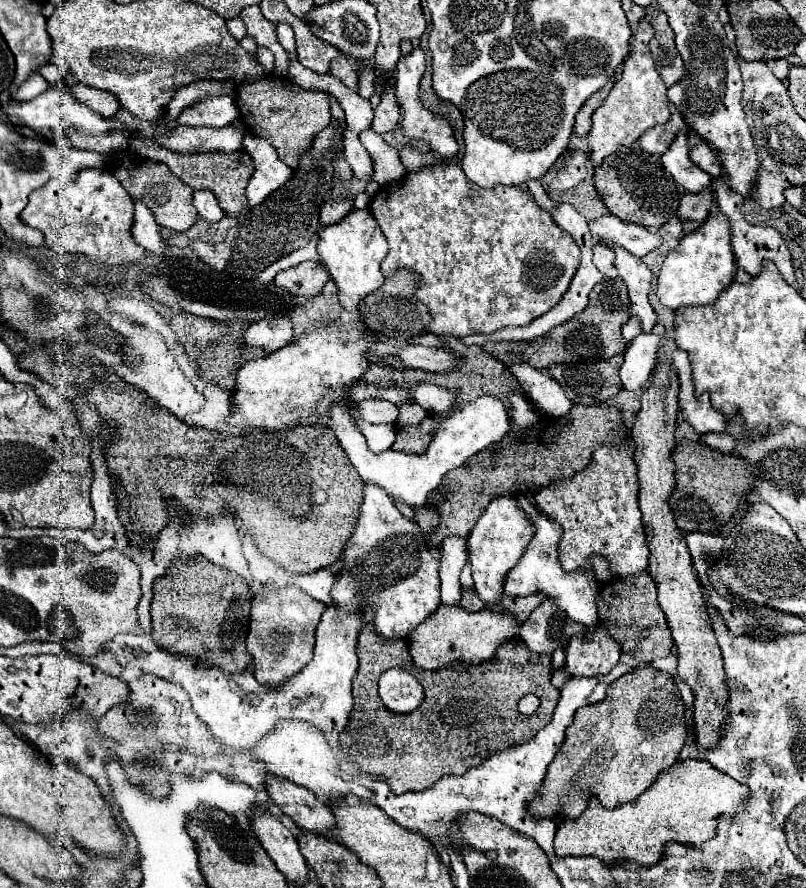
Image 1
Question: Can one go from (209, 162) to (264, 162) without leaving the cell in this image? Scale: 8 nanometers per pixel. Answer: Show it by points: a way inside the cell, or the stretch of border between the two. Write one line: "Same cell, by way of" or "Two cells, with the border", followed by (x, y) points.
Two cells, with the border (242, 150), (251, 156), (254, 163), (254, 173), (247, 185), (248, 208)

